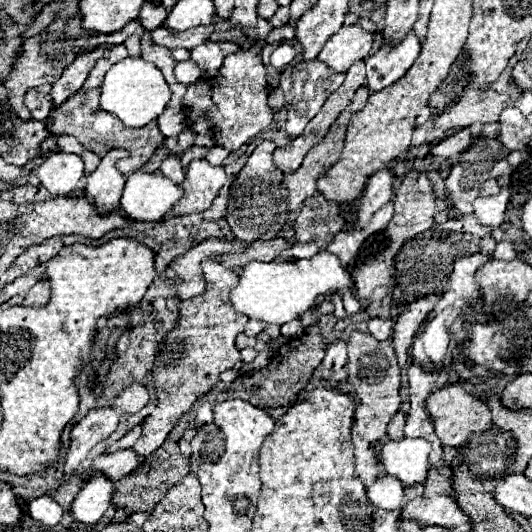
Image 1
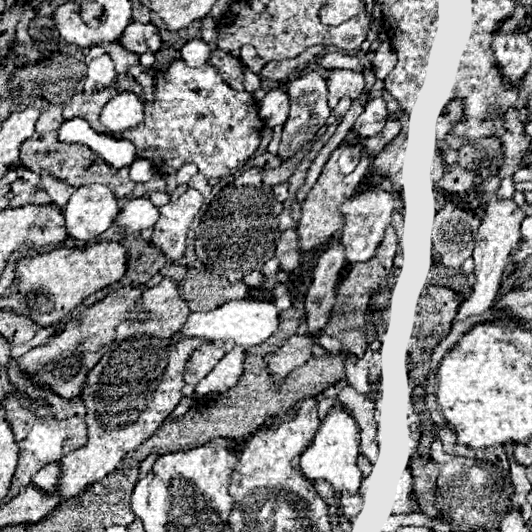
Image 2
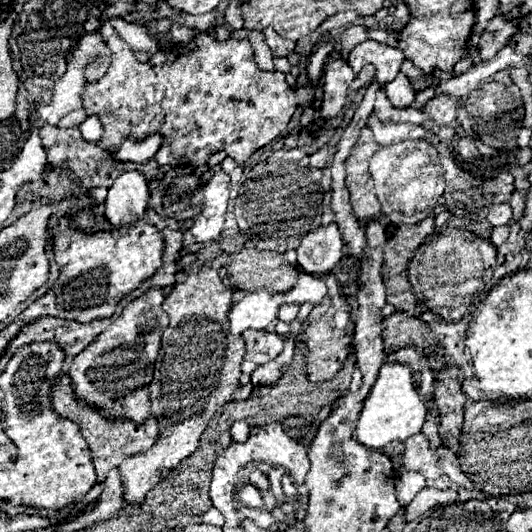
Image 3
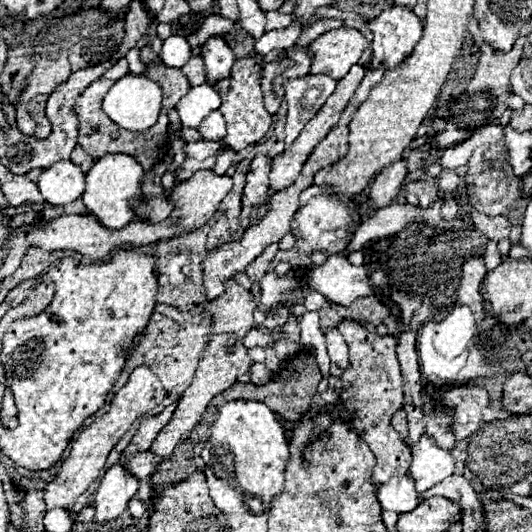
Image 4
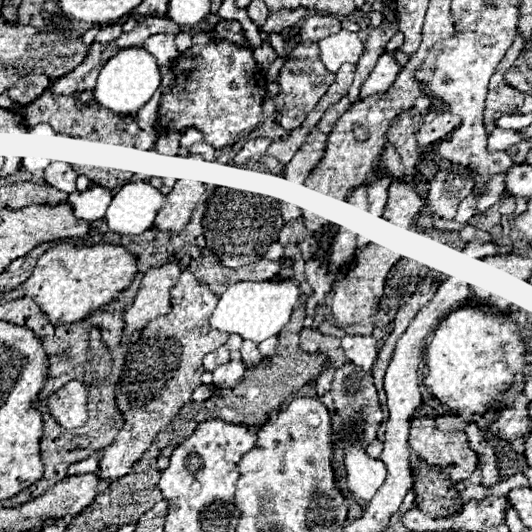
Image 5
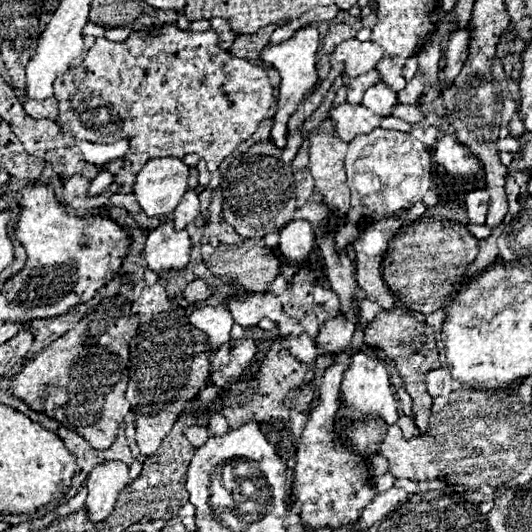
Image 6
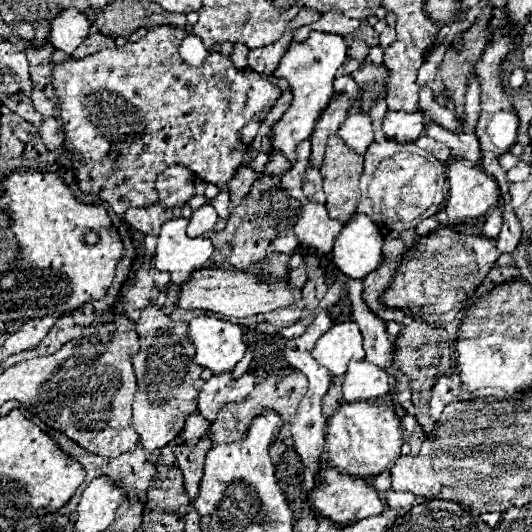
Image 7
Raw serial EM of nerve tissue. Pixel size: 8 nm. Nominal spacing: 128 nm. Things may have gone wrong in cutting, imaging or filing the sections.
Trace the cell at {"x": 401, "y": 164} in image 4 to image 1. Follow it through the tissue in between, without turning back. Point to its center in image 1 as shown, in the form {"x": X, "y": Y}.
{"x": 379, "y": 192}

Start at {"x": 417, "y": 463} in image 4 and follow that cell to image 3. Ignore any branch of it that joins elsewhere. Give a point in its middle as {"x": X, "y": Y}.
{"x": 394, "y": 413}

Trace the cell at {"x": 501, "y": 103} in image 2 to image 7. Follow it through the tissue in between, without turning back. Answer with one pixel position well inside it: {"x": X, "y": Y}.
{"x": 416, "y": 34}

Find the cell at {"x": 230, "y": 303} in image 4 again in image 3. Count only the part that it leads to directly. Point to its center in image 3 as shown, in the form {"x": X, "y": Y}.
{"x": 199, "y": 366}

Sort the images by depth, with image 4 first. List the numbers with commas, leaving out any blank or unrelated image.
4, 1, 5, 2, 3, 6, 7

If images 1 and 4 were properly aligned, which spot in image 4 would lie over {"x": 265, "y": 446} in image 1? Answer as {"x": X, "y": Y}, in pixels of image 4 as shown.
{"x": 277, "y": 451}

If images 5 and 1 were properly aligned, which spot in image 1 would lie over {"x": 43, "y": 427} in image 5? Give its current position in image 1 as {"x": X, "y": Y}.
{"x": 68, "y": 409}

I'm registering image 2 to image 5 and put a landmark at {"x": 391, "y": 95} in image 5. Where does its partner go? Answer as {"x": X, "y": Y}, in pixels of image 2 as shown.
{"x": 383, "y": 126}

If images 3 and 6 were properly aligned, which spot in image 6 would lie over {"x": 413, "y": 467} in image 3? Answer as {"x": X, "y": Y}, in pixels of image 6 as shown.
{"x": 385, "y": 459}

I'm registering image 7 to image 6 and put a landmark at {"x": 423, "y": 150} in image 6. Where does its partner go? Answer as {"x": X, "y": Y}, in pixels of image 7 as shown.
{"x": 437, "y": 163}

